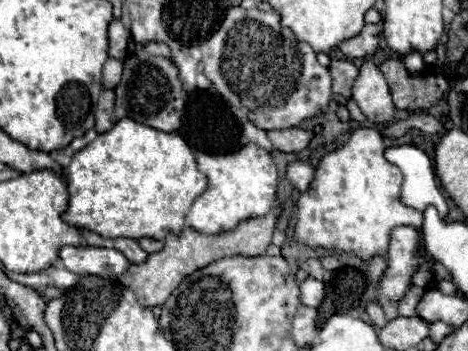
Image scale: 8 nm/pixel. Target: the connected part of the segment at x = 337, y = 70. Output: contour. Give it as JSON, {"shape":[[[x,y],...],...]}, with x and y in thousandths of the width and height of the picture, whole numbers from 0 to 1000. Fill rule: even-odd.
{"shape":[[[707,171],[703,205],[712,217],[712,262],[746,279],[754,234],[763,222],[763,188],[750,171]]]}

